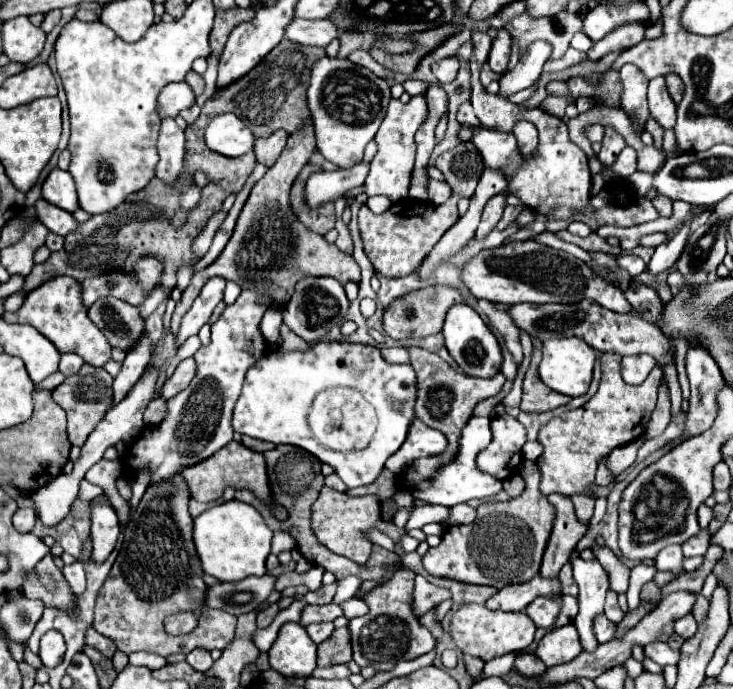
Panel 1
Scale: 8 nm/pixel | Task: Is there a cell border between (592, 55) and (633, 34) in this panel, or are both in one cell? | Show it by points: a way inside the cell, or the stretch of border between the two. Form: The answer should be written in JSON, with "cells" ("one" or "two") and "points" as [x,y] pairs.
{"cells":"one","points":[[613,42]]}

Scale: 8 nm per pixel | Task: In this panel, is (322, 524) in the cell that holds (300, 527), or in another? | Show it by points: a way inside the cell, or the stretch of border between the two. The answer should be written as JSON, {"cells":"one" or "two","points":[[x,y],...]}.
{"cells":"two","points":[[324,486],[321,489],[319,498],[312,506],[310,522],[314,536],[330,552],[342,555],[359,565]]}

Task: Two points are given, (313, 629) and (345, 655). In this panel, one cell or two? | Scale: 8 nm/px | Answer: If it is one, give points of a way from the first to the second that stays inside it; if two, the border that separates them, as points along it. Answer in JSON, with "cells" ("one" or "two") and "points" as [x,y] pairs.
{"cells":"two","points":[[318,646],[321,643],[323,643],[323,641],[329,639],[329,637],[331,637],[331,635],[333,634],[333,631],[336,629]]}

